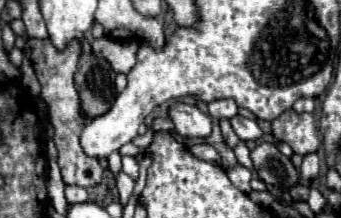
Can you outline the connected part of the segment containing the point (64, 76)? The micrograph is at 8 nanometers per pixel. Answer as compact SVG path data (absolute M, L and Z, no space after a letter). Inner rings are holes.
M28 39L28 47L30 49L26 49L26 53L28 53L30 61L34 63L34 71L42 85L40 97L50 107L50 123L54 127L54 143L58 149L58 165L60 165L64 183L78 185L78 187L98 185L102 181L104 169L100 167L98 159L88 159L88 155L84 155L84 149L80 147L80 131L84 129L86 119L80 111L80 97L74 87L74 73L76 73L78 57L82 53L82 41L70 43L64 51L58 51L48 39L46 41Z

